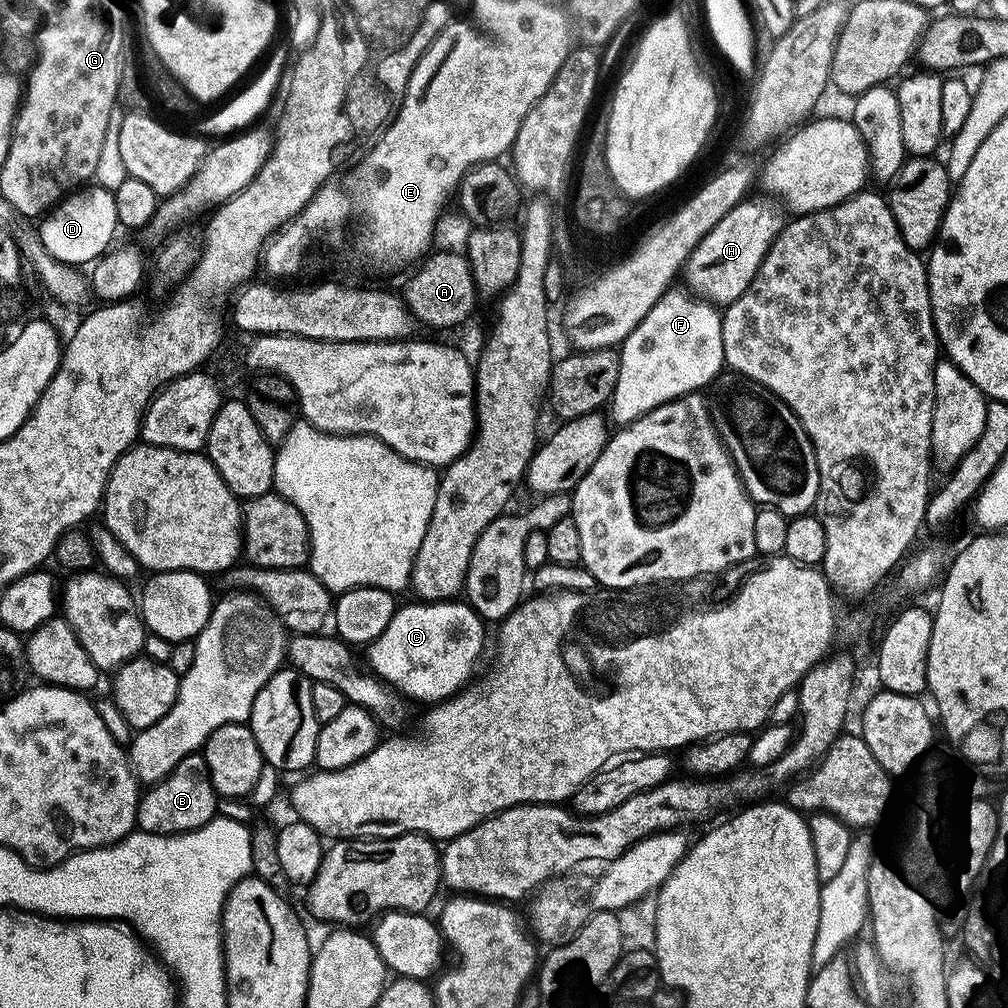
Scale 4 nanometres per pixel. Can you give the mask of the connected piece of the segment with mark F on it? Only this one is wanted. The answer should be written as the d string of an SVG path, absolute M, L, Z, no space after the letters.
M676 291L665 292L650 314L619 345L618 382L610 401L613 425L632 424L666 402L699 393L725 367L721 309L697 298L691 291Z

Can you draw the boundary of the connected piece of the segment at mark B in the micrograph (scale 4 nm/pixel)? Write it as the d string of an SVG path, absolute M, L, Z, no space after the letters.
M193 754L182 758L182 762L174 766L174 770L170 770L157 784L151 785L141 795L136 806L136 828L141 832L163 836L177 836L183 832L198 830L206 826L206 822L216 819L218 815L216 803L218 797L210 782L204 757Z

